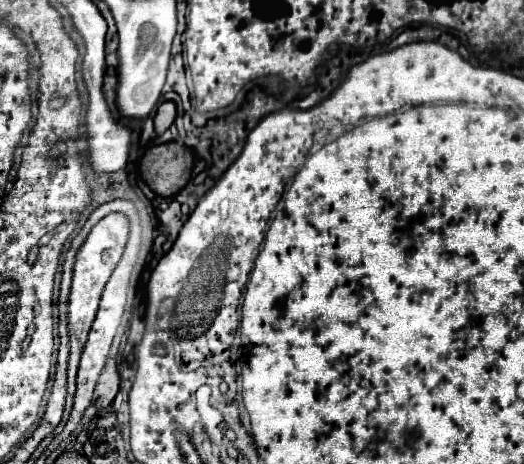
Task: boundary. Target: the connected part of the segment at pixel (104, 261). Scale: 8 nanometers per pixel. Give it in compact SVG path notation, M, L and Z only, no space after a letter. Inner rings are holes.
M113 213L103 217L87 235L85 243L81 245L81 249L77 251L75 257L75 267L73 267L73 283L71 283L71 293L69 293L69 367L67 367L67 403L65 403L65 411L63 411L63 419L57 425L59 429L65 427L65 421L69 419L71 413L71 405L73 405L73 395L75 395L75 377L77 377L77 365L79 365L79 355L81 349L85 347L85 339L91 331L91 323L95 319L97 307L99 307L99 299L101 299L101 291L107 283L107 279L111 277L113 269L117 267L117 261L123 255L125 243L129 237L129 221L123 213Z

